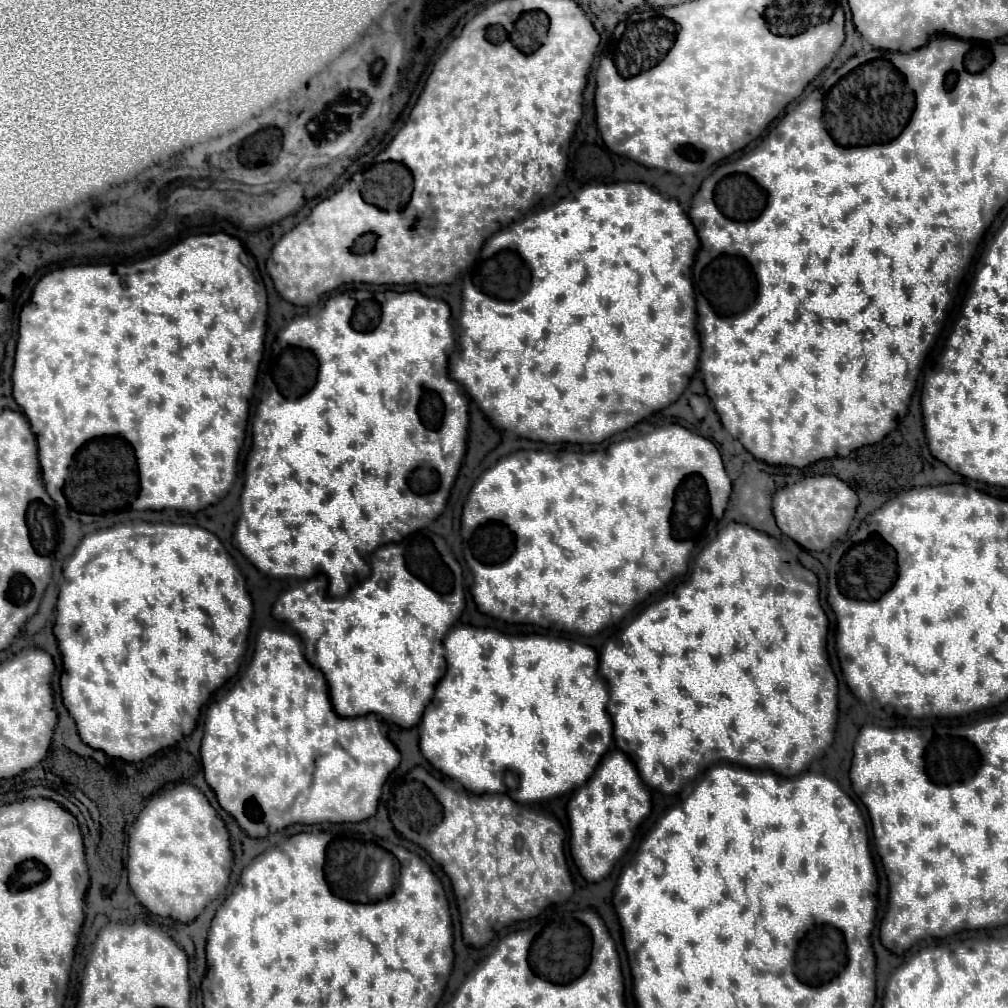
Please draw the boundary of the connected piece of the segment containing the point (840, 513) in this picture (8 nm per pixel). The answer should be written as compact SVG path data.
M835 476L803 478L793 486L777 490L773 496L773 516L779 530L809 552L823 552L837 538L841 538L849 530L855 508L857 508L855 490Z

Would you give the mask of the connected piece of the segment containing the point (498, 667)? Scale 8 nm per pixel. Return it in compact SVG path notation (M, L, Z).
M459 625L449 630L449 634L443 640L443 646L445 646L447 672L435 686L433 700L423 714L423 722L419 724L421 754L429 760L429 764L435 770L449 776L451 780L457 780L471 794L507 794L509 784L511 784L511 800L519 804L531 804L531 802L541 802L541 800L561 796L565 792L571 792L583 786L583 782L591 778L599 760L603 758L603 754L607 752L611 744L611 718L607 714L609 692L607 692L607 684L603 682L603 678L597 674L599 660L593 648L583 646L573 640L565 640L565 638L553 638L553 636L541 636L541 634L511 636L511 634L501 634L497 630L471 628L470 625Z

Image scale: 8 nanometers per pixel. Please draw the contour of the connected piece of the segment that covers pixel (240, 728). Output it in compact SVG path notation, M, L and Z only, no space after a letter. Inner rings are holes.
M263 630L257 638L257 648L255 656L245 672L245 676L239 680L237 686L230 689L224 686L215 693L215 700L207 708L207 720L205 720L205 734L201 740L201 764L205 772L205 782L209 788L215 792L219 806L235 818L235 822L241 826L243 832L247 832L251 838L265 838L277 830L283 830L293 824L323 824L323 822L333 822L333 824L343 824L343 822L363 822L375 814L379 798L381 798L381 788L387 780L387 776L399 766L399 752L391 744L387 736L381 734L381 722L375 714L361 716L361 718L339 718L329 702L329 692L327 692L327 682L319 670L309 666L309 662L303 656L301 650L301 640L297 636L285 634L285 632L271 632Z

